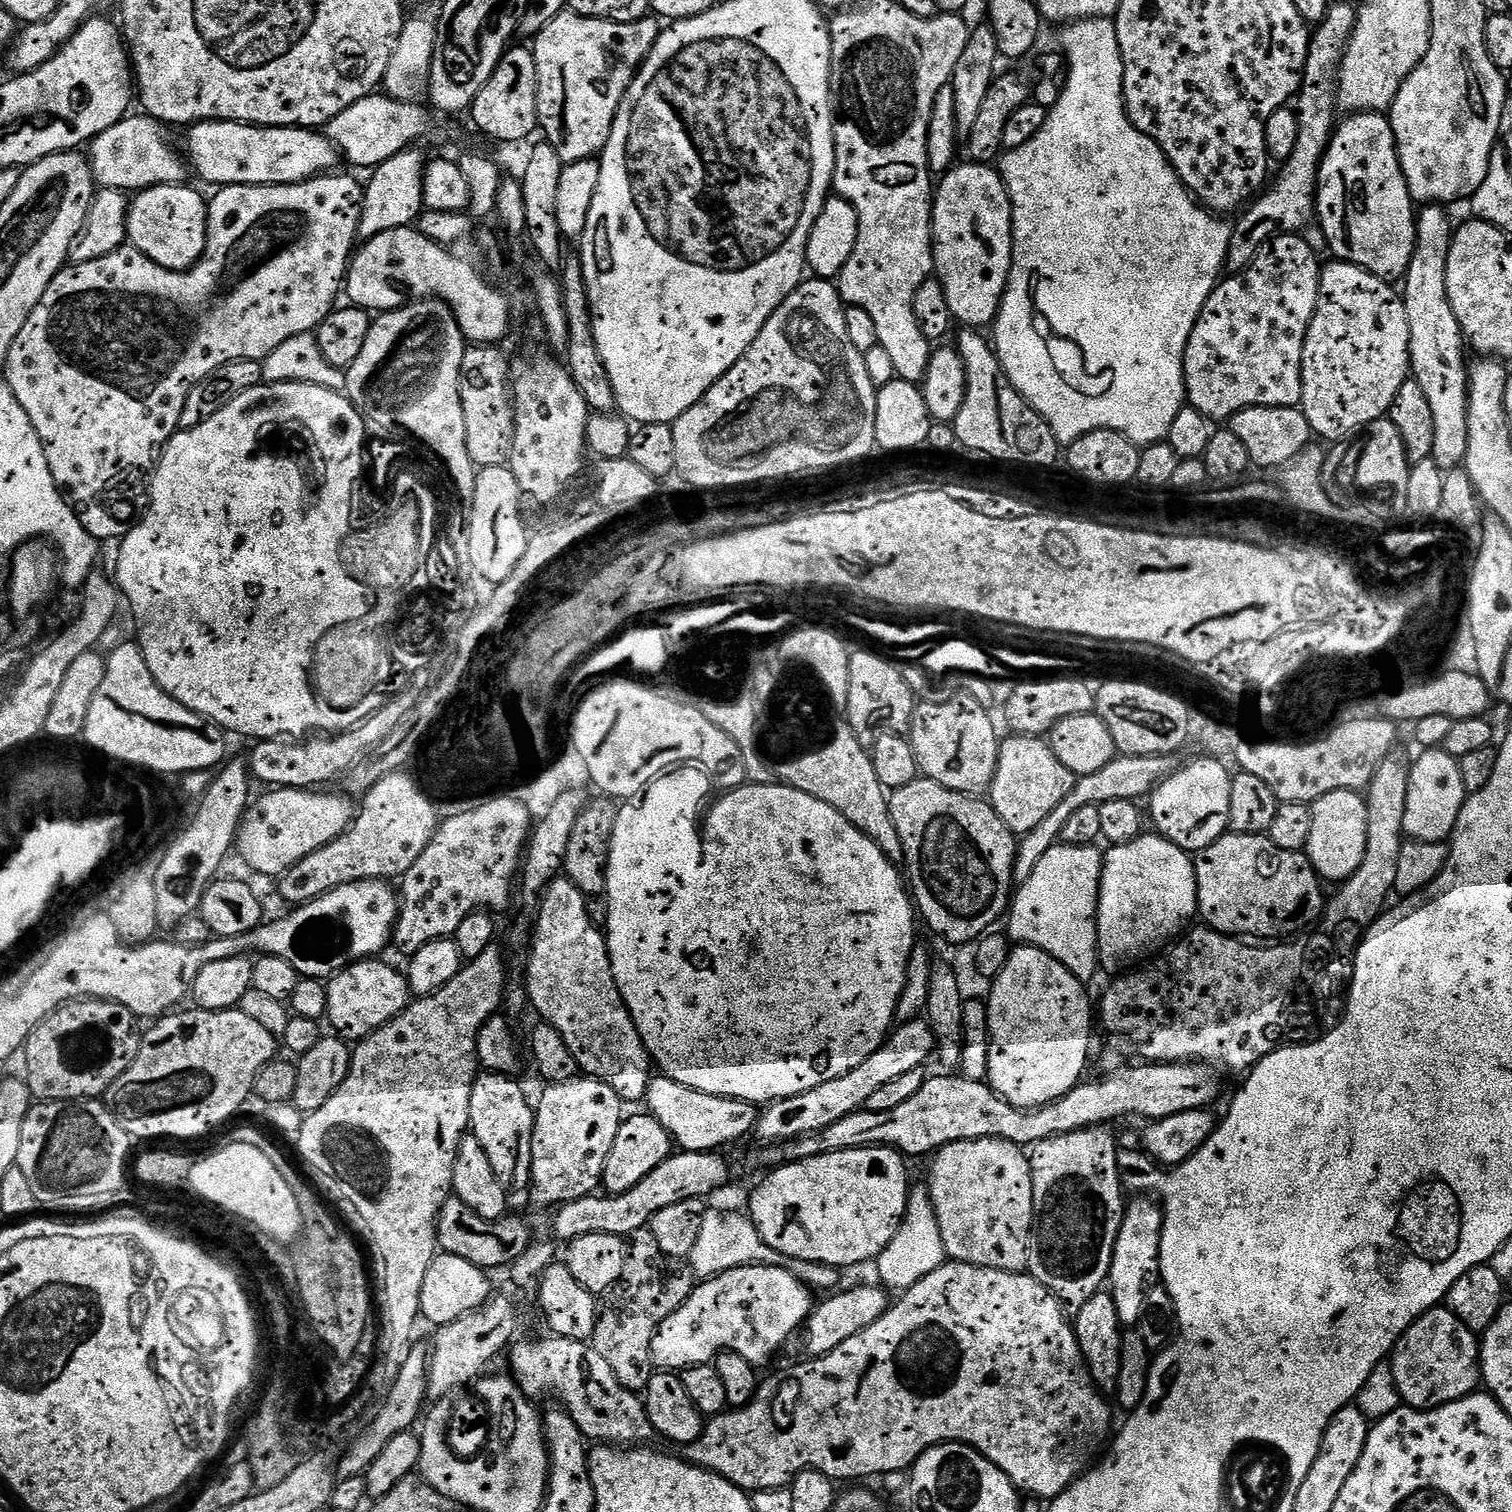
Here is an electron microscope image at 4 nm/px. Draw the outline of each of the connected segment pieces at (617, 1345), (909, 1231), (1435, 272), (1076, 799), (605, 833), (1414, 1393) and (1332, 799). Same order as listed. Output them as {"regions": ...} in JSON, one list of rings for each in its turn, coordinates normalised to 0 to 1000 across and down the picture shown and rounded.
{"regions":[[[[431,812],[419,815],[414,823],[414,830],[410,847],[399,858],[393,882],[390,887],[398,899],[406,906],[406,911],[417,921],[423,922],[428,918],[433,903],[431,888],[433,882],[454,858],[456,858],[459,851],[459,842],[452,833],[438,829],[435,819],[433,819]]],[[[604,785],[601,789],[599,800],[595,809],[595,813],[589,819],[589,824],[583,827],[583,829],[578,834],[579,841],[582,843],[581,849],[585,853],[595,852],[600,853],[605,851],[612,843],[620,840],[620,837],[626,835],[623,813],[620,813],[620,806],[618,803],[618,795],[615,792],[613,785]]],[[[942,136],[938,138],[937,144],[937,162],[933,171],[933,176],[927,183],[927,198],[930,202],[930,213],[933,213],[933,231],[931,239],[933,249],[940,255],[943,264],[946,265],[946,272],[948,276],[948,298],[947,304],[956,311],[965,310],[970,303],[970,298],[972,295],[972,279],[971,278],[971,247],[972,238],[968,236],[970,226],[968,220],[964,216],[964,210],[962,210],[962,205],[959,202],[959,197],[956,192],[956,176],[959,171],[962,147],[952,136]]],[[[739,499],[734,504],[731,504],[731,507],[729,507],[729,509],[714,514],[710,522],[708,522],[708,525],[705,525],[705,528],[702,528],[702,530],[700,530],[700,533],[697,533],[697,536],[694,536],[694,538],[692,538],[692,541],[689,541],[689,544],[687,544],[687,546],[684,546],[684,549],[674,554],[672,559],[670,583],[673,585],[675,585],[679,583],[679,581],[681,581],[681,578],[684,578],[684,573],[687,573],[689,565],[692,565],[692,562],[694,562],[701,556],[702,549],[705,547],[705,543],[710,539],[710,536],[714,536],[715,533],[728,532],[729,530],[753,530],[754,526],[759,527],[772,513],[778,511],[779,507],[778,502],[777,499],[744,500]]],[[[405,528],[390,528],[387,531],[385,538],[382,538],[382,544],[377,552],[377,560],[374,560],[374,570],[372,579],[380,586],[382,586],[387,594],[392,597],[389,599],[390,607],[396,612],[401,612],[402,604],[399,597],[394,598],[394,595],[400,592],[402,589],[402,565],[403,565],[403,557],[406,552],[406,544],[409,532]]],[[[956,864],[946,866],[929,880],[929,884],[921,892],[919,901],[922,914],[925,914],[927,927],[933,931],[953,931],[955,929],[974,923],[980,915],[977,882],[973,881]]],[[[890,522],[877,525],[867,532],[868,546],[864,565],[870,573],[871,579],[876,583],[888,583],[894,580],[898,573],[901,573],[901,567],[903,565],[904,535],[902,526],[899,523]]]]}

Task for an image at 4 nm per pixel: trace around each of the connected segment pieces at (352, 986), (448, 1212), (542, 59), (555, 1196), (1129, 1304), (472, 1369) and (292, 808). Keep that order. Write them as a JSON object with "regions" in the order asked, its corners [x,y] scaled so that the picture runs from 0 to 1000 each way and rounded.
{"regions":[[[[247,634],[237,635],[231,640],[227,640],[224,645],[216,649],[217,652],[217,671],[216,677],[220,677],[219,682],[226,688],[237,689],[242,687],[246,683],[249,683],[254,677],[257,677],[261,673],[267,669],[271,663],[271,654],[268,644],[257,638],[253,638],[253,634]]],[[[300,790],[291,801],[288,809],[288,822],[292,829],[308,832],[308,835],[317,839],[326,840],[333,836],[333,839],[343,832],[353,820],[353,816],[345,805],[344,803],[335,803],[331,807],[320,807]]],[[[374,7],[354,24],[356,85],[374,108],[390,106],[399,100],[409,70],[437,21],[434,12],[409,16]]],[[[382,713],[374,716],[374,717],[362,717],[360,722],[358,724],[357,728],[354,728],[353,735],[354,737],[354,744],[353,745],[353,750],[352,751],[352,782],[351,784],[351,796],[357,799],[365,799],[372,796],[376,796],[386,791],[391,791],[397,785],[399,780],[399,774],[401,774],[401,766],[403,764],[403,760],[406,759],[406,753],[409,751],[409,745],[412,742],[414,737],[413,728],[410,727],[409,724],[406,724],[406,721],[403,721],[403,718],[401,718],[401,716],[397,714],[392,714],[391,713]]],[[[754,790],[745,794],[742,811],[737,821],[737,832],[731,847],[741,876],[753,876],[755,866],[758,866],[758,858],[761,856],[761,853],[763,853],[768,849],[767,825],[771,804],[771,800],[759,790]]],[[[326,856],[317,865],[304,870],[299,876],[290,879],[288,890],[284,892],[283,903],[283,923],[286,925],[296,923],[304,918],[310,918],[323,907],[323,901],[339,888],[341,881],[341,865],[333,857]]],[[[184,521],[175,524],[161,538],[155,557],[159,567],[172,579],[187,579],[195,571],[227,553],[233,547],[237,536],[230,526],[214,526],[214,523],[200,521]]]]}

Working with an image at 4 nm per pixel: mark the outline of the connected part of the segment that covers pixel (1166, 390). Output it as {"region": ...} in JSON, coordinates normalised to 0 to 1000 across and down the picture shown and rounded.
{"region":[[[726,12],[712,13],[704,19],[706,19],[704,21],[706,40],[705,37],[705,52],[700,67],[696,71],[692,72],[687,89],[684,89],[679,97],[666,99],[660,106],[660,113],[669,134],[669,178],[667,182],[667,188],[664,190],[661,206],[655,217],[655,222],[667,252],[696,283],[702,295],[708,294],[724,284],[737,284],[752,295],[767,294],[772,292],[776,276],[784,267],[783,232],[795,202],[808,185],[815,148],[793,134],[781,120],[780,116],[775,112],[775,108],[767,95],[755,89],[755,86],[747,81],[746,73],[743,72],[743,42],[737,15],[733,12]]]}

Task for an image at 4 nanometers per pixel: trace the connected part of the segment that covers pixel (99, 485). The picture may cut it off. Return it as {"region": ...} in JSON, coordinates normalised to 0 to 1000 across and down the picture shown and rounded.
{"region":[[[215,115],[208,116],[200,122],[152,122],[145,125],[143,135],[138,139],[138,159],[135,171],[124,180],[113,180],[112,177],[104,176],[91,164],[83,163],[77,167],[70,168],[64,172],[48,175],[40,177],[33,187],[30,194],[22,202],[17,216],[9,224],[4,242],[1,245],[2,251],[7,255],[12,269],[17,271],[28,295],[30,298],[30,306],[33,306],[33,313],[44,329],[54,347],[67,358],[79,358],[87,349],[89,349],[95,343],[99,333],[101,313],[103,311],[108,294],[116,289],[119,283],[120,269],[126,258],[134,250],[142,245],[155,238],[171,238],[175,237],[187,226],[195,222],[208,220],[212,214],[223,203],[222,195],[226,195],[226,188],[230,181],[230,175],[237,161],[238,142],[241,133],[239,120],[233,116]]]}

